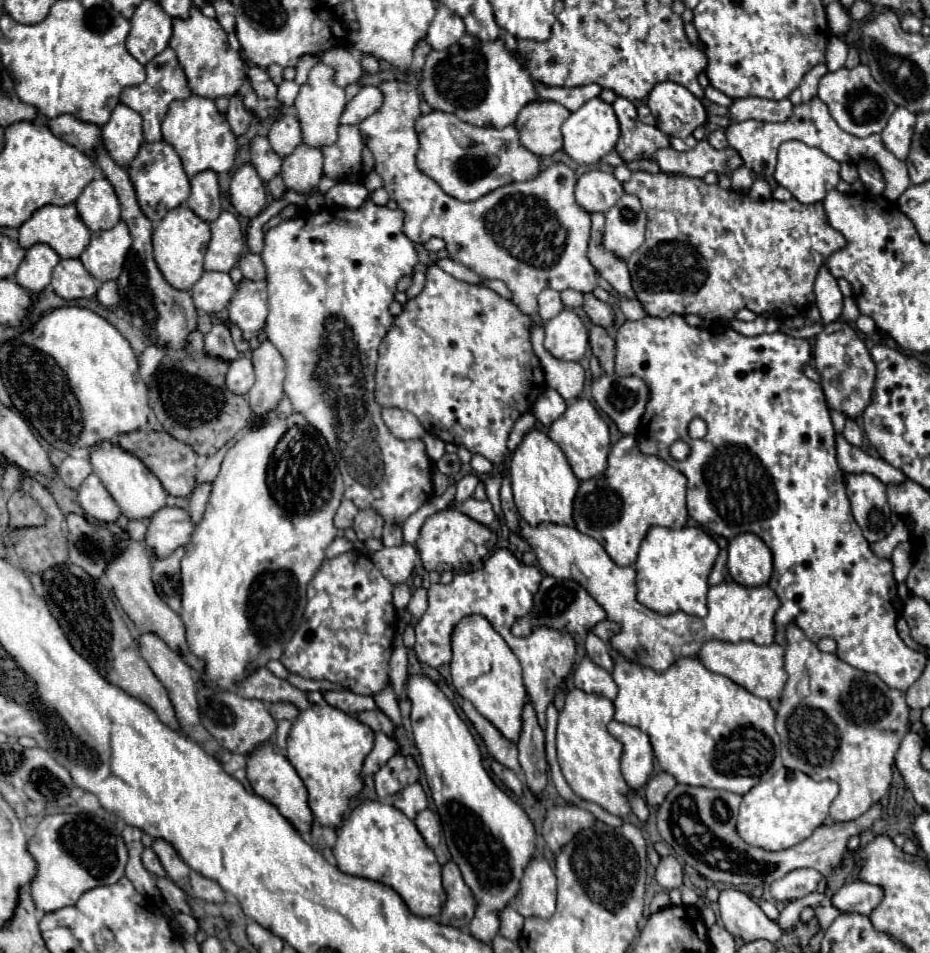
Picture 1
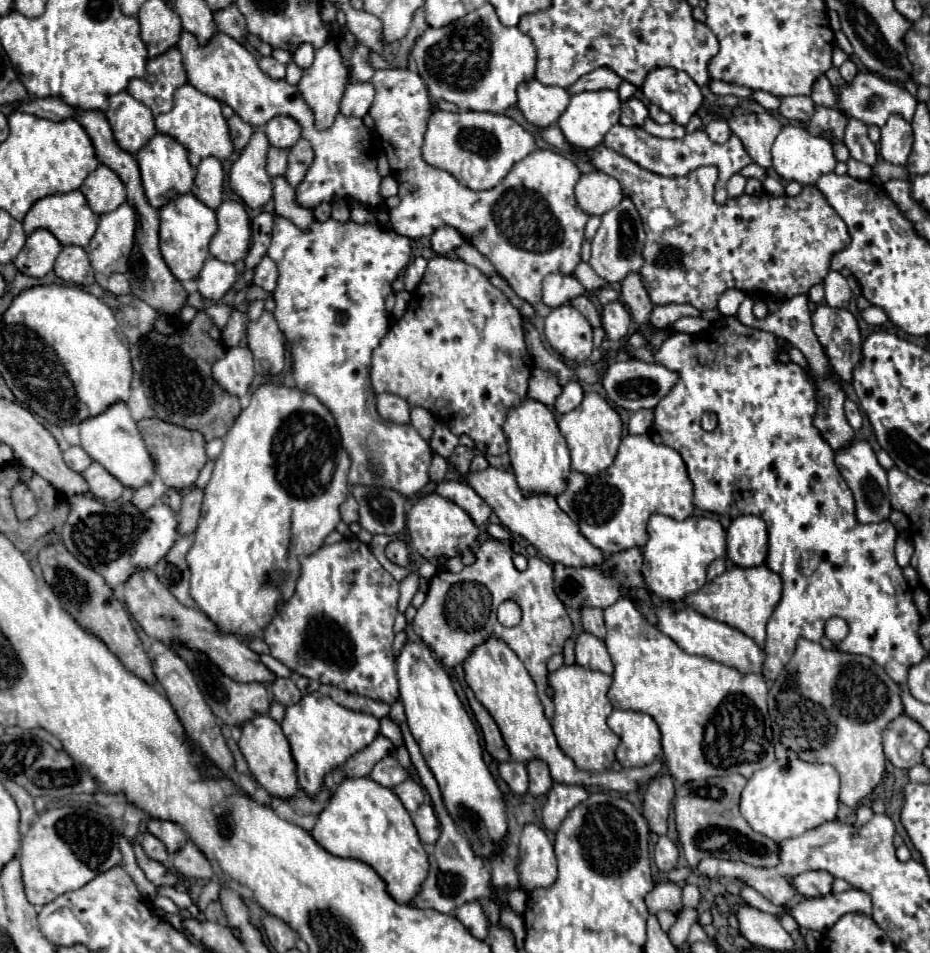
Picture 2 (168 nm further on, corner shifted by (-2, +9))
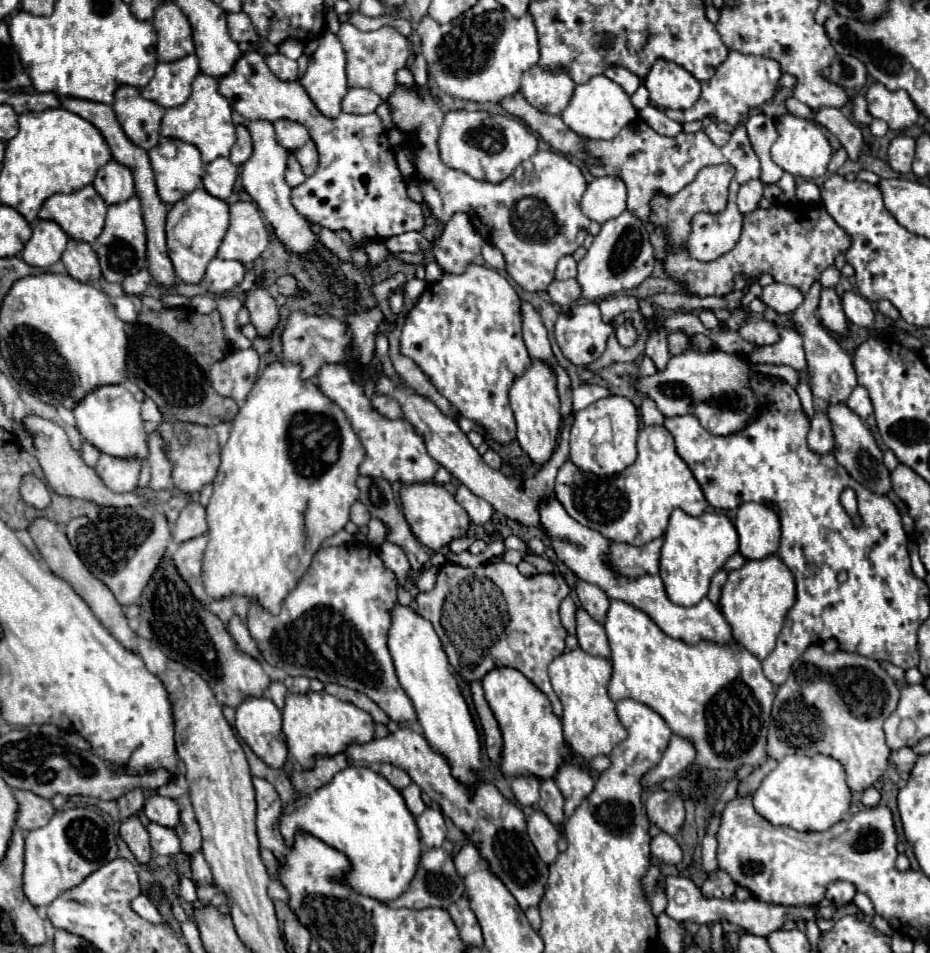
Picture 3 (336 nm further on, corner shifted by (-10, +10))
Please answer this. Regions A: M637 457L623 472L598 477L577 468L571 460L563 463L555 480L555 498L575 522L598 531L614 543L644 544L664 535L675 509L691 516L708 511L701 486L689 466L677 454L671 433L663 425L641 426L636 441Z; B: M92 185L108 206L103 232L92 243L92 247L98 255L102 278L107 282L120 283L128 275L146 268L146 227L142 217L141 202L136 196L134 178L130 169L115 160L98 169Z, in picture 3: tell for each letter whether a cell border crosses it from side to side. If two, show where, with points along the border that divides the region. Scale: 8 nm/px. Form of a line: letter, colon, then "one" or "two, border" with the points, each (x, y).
A: one
B: two, border (135, 196), (130, 196), (121, 202), (108, 206)

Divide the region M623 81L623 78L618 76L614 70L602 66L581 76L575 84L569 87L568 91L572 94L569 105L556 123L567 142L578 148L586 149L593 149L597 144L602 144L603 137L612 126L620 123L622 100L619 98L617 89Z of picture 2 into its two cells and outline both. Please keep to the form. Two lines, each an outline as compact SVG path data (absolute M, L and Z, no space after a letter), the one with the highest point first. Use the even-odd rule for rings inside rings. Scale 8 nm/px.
M602 66L597 68L585 76L581 76L575 84L569 87L568 91L570 94L579 94L579 92L587 92L594 90L615 90L621 86L623 78L618 76L611 68Z
M594 90L573 94L565 112L561 114L556 125L563 132L567 142L578 148L593 149L597 144L602 144L603 137L611 130L612 126L620 123L622 100L615 90Z

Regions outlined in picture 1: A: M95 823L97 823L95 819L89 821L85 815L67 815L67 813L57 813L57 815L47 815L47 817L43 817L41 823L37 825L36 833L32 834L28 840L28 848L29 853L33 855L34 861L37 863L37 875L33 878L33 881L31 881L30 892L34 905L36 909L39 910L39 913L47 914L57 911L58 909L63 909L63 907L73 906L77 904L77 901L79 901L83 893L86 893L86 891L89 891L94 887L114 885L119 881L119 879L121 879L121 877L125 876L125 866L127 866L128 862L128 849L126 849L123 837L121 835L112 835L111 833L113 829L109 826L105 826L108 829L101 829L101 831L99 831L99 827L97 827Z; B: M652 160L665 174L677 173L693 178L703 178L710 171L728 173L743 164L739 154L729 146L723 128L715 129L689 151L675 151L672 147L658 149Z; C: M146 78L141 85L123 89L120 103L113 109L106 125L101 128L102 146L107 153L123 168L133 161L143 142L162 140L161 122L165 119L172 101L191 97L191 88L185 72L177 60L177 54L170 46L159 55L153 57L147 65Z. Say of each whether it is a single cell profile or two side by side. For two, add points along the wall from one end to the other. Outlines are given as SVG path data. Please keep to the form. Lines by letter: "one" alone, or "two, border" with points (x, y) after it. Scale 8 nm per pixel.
A: one
B: two, border (708, 138), (707, 140), (719, 150), (729, 146)
C: two, border (120, 103), (126, 104), (140, 116), (144, 141)

